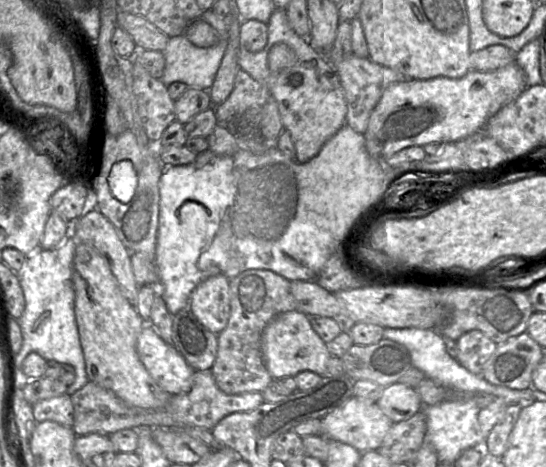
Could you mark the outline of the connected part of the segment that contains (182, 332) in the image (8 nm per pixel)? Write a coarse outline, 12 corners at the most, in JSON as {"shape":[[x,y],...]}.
{"shape":[[190,306],[173,315],[174,347],[195,370],[210,370],[218,335]]}

